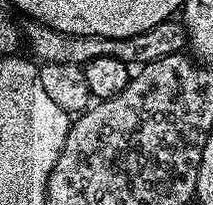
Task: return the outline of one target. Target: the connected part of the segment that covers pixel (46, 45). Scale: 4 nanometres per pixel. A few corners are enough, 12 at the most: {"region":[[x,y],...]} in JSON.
{"region":[[167,18],[137,36],[77,36],[28,21],[25,46],[42,64],[84,66],[97,56],[128,64],[188,49]]}

